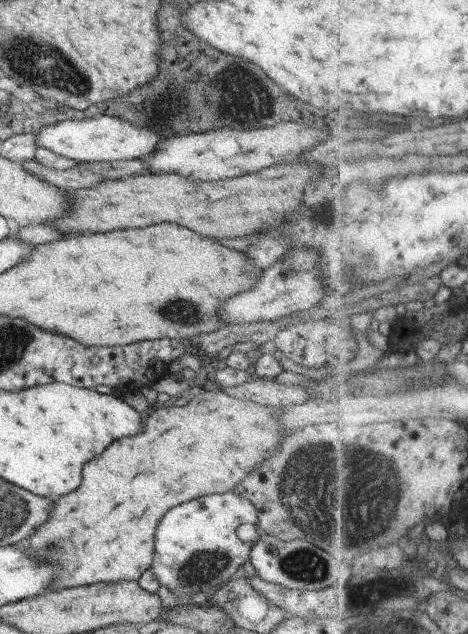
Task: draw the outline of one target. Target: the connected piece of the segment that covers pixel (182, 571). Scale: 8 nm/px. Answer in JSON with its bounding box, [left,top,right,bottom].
[147,491,260,603]

